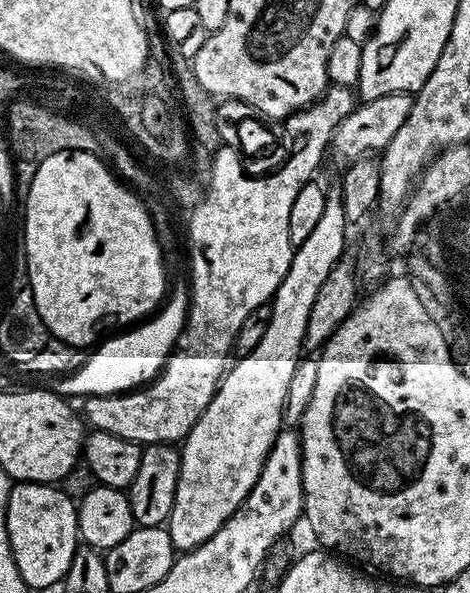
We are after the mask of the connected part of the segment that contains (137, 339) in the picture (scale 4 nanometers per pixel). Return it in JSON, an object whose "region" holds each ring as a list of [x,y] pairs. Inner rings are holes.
{"region":[[[182,287],[173,292],[174,289],[169,293],[165,303],[157,309],[156,314],[121,334],[114,334],[106,338],[111,338],[111,340],[103,339],[93,349],[95,352],[87,360],[85,357],[69,374],[59,375],[55,379],[58,381],[52,384],[53,391],[63,398],[113,396],[125,394],[153,381],[154,377],[162,371],[167,356],[175,347],[178,337],[181,336],[188,315],[187,289]]]}

